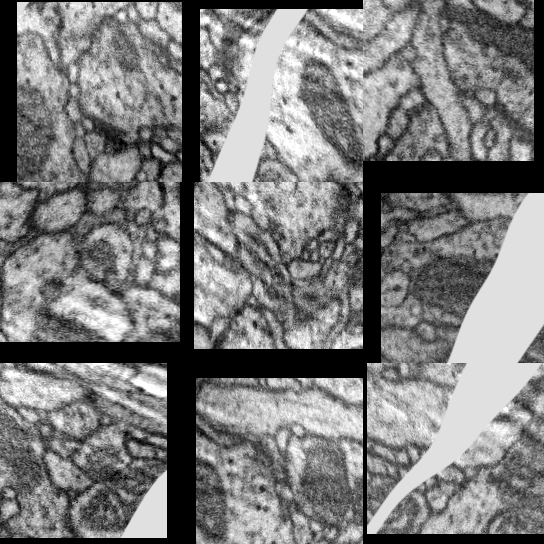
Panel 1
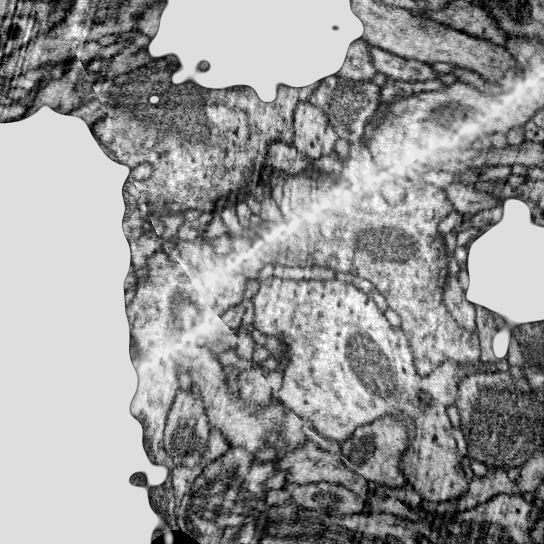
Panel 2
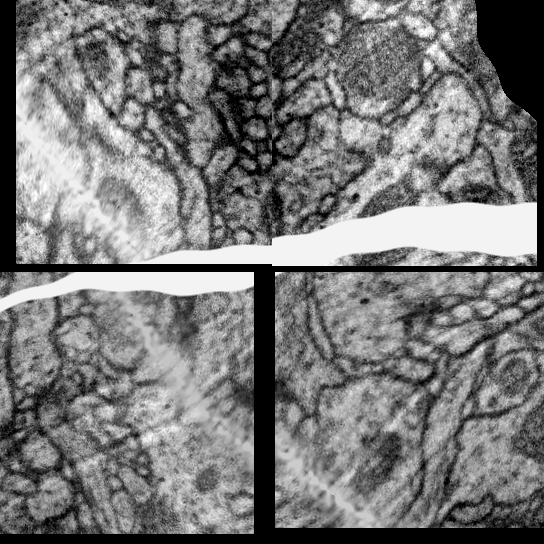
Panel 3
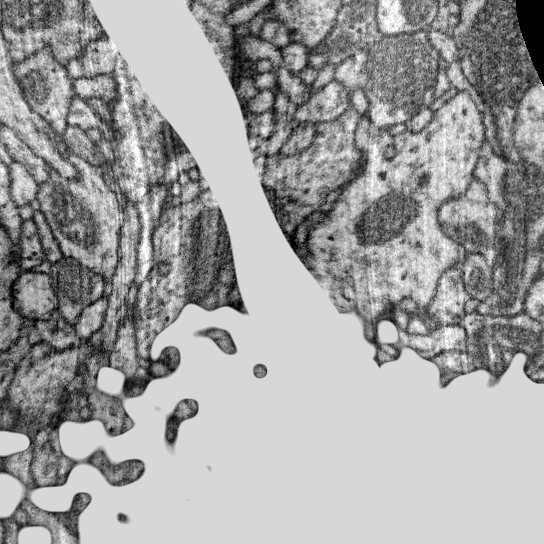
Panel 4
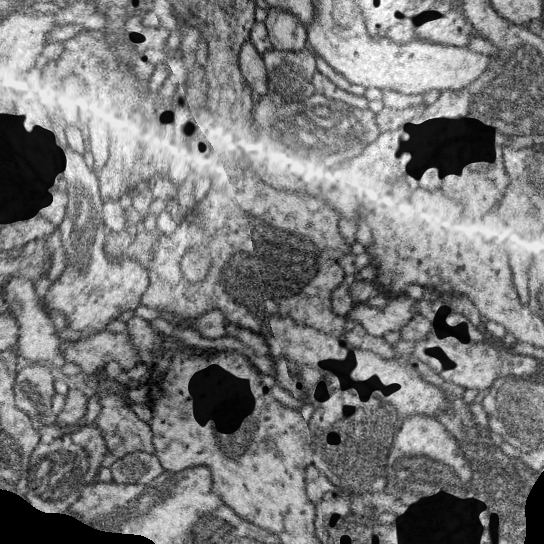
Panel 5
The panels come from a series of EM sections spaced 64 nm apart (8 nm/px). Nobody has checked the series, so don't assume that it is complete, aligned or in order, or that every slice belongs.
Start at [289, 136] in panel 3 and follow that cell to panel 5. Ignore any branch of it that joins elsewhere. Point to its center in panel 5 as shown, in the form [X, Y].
[343, 306]

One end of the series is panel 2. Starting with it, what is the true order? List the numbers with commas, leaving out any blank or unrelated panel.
2, 3, 4, 5, 1

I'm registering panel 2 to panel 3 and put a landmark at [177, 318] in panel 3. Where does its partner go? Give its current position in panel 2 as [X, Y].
[330, 167]

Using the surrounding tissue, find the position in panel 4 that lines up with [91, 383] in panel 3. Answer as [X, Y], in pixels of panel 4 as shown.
[45, 339]

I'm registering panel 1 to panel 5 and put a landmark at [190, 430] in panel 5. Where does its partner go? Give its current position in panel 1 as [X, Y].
[293, 116]

